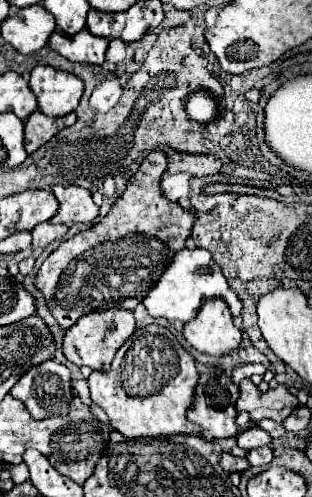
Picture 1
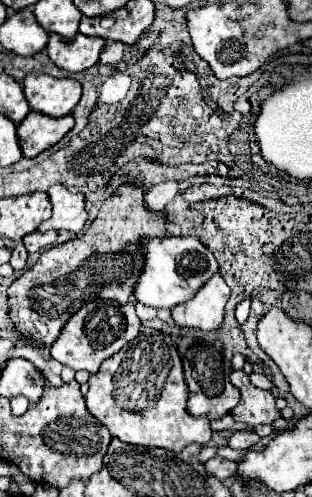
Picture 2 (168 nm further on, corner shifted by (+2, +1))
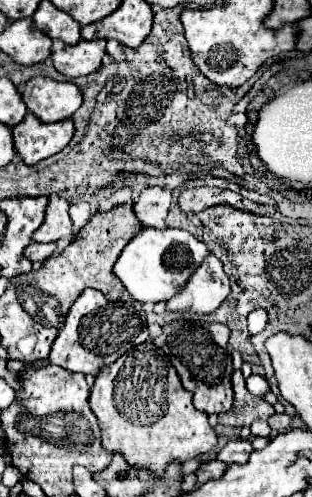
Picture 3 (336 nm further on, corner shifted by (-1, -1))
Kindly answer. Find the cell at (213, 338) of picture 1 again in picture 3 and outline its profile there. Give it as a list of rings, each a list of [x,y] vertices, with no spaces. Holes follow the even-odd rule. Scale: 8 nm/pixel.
[[[208,254],[182,290],[166,302],[166,310],[192,310],[208,314],[214,312],[228,294],[230,280],[222,270],[222,262],[214,254]]]

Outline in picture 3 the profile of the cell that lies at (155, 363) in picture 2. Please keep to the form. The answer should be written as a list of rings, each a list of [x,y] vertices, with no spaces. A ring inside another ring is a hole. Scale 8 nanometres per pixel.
[[[150,340],[122,354],[122,358],[118,358],[114,364],[102,366],[90,392],[90,406],[100,424],[102,448],[112,454],[122,454],[128,466],[146,468],[156,476],[162,476],[166,466],[174,460],[186,462],[196,456],[208,454],[218,442],[214,428],[208,424],[208,414],[194,408],[192,394],[188,390],[182,390],[174,366],[164,356],[164,352],[158,350]]]

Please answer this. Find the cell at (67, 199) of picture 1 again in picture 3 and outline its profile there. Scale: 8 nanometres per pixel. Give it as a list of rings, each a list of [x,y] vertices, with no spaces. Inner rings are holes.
[[[52,194],[46,206],[46,218],[42,226],[32,234],[34,242],[58,242],[72,236],[72,222],[68,216],[68,200]]]

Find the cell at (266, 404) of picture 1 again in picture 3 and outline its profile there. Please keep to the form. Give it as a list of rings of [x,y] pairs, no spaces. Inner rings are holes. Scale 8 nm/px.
[[[240,370],[232,374],[234,404],[228,412],[218,414],[220,424],[224,426],[250,426],[254,420],[268,420],[274,414],[274,408],[260,396],[254,396],[246,390],[246,382]]]

